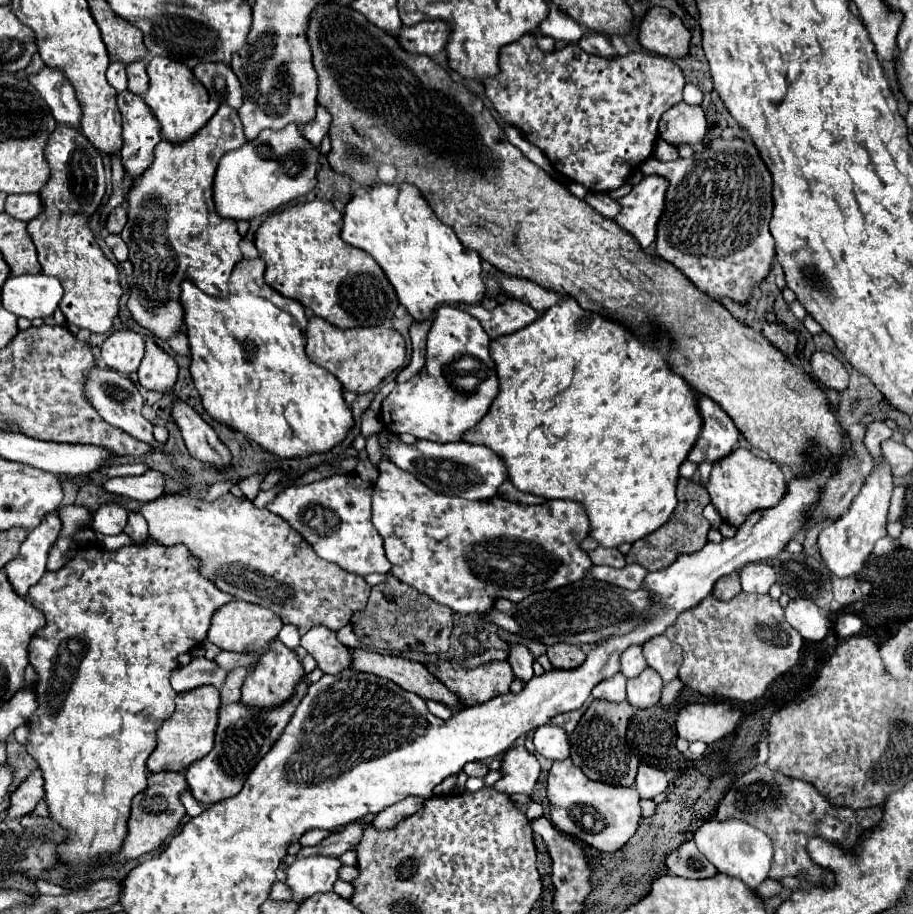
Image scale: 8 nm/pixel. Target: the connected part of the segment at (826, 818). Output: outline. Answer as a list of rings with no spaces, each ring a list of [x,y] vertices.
[[[767,765],[755,767],[749,773],[735,779],[727,795],[719,801],[715,819],[741,819],[747,821],[761,831],[765,831],[773,841],[773,863],[769,871],[769,879],[783,879],[787,875],[797,877],[799,873],[809,875],[809,883],[821,887],[833,887],[835,875],[831,871],[823,871],[819,865],[815,865],[807,853],[807,843],[811,837],[821,837],[825,841],[837,843],[843,851],[851,851],[859,839],[859,835],[871,827],[875,827],[881,821],[883,813],[881,807],[871,807],[863,811],[851,811],[843,807],[831,807],[823,795],[817,793],[809,783],[803,783],[799,779],[785,777],[783,773],[771,771]]]

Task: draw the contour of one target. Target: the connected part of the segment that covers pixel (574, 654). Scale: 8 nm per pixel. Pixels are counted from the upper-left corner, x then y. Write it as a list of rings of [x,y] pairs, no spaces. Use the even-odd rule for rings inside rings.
[[[555,643],[547,647],[547,657],[555,669],[575,669],[585,661],[585,653],[577,645]]]

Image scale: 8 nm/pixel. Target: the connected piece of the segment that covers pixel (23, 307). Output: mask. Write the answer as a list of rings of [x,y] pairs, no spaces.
[[[37,273],[9,277],[1,289],[1,303],[17,317],[51,317],[63,297],[59,279]]]

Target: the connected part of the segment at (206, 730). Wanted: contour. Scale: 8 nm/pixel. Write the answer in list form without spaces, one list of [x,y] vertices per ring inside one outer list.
[[[197,687],[195,691],[179,693],[175,697],[175,703],[177,703],[177,709],[171,719],[165,719],[165,723],[161,723],[161,729],[157,731],[157,747],[147,759],[147,769],[151,773],[161,773],[161,771],[181,773],[193,761],[203,759],[207,755],[207,751],[213,749],[217,715],[219,715],[219,707],[221,707],[219,689]]]

